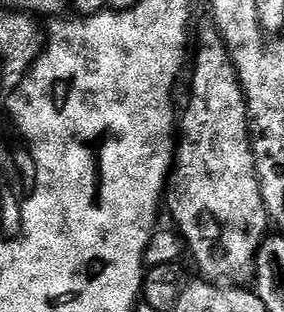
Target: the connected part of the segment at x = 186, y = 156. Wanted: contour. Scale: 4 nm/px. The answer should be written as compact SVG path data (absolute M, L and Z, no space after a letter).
M207 27L199 37L197 34L196 41L202 46L192 57L194 74L190 77L190 106L180 117L180 136L176 141L174 167L170 170L164 205L167 210L170 208L173 228L180 234L188 253L194 256L203 278L212 285L246 287L251 284L250 280L255 280L258 254L268 236L266 208L256 175L254 152L250 149L250 116L238 72L221 34L217 29Z

